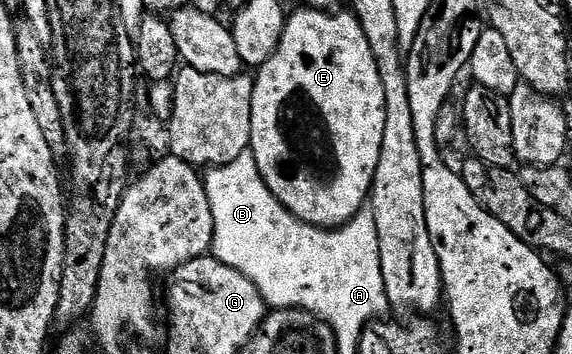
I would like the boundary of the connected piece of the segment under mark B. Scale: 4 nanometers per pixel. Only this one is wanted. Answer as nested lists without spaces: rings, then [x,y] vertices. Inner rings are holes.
[[[245,157],[234,164],[209,168],[204,178],[216,221],[216,235],[211,248],[212,255],[226,263],[227,266],[234,266],[235,269],[243,271],[252,281],[260,285],[267,276],[268,252],[266,251],[268,245],[272,245],[272,201],[275,201],[278,196],[269,187],[261,164],[259,166],[251,159]]]

